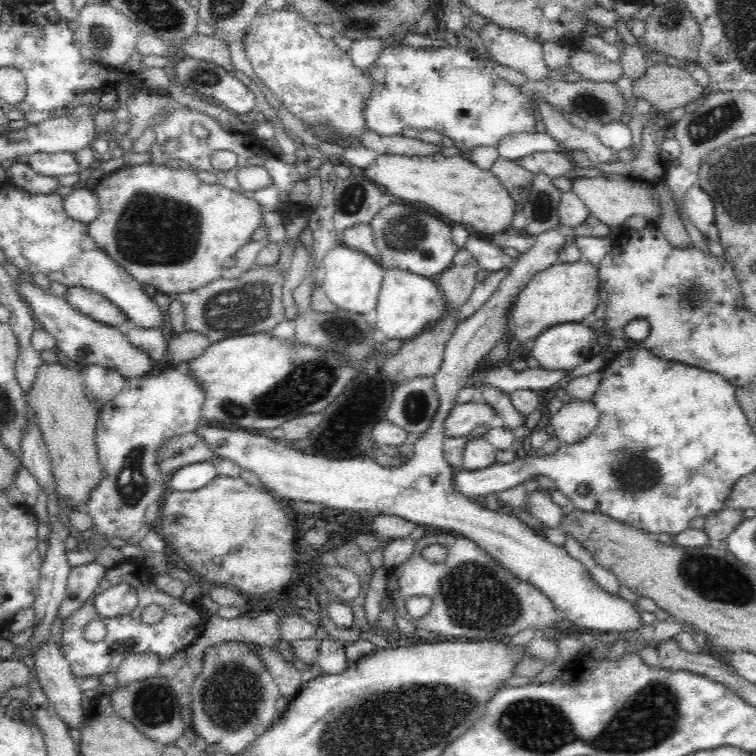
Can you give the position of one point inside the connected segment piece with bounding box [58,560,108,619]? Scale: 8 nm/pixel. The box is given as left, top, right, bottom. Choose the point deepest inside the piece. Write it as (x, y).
(83, 579)

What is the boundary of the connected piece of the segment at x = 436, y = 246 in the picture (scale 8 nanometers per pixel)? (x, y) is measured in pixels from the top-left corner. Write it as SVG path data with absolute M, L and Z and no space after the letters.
M389 204L374 216L370 225L374 244L380 251L382 267L394 267L435 279L449 268L459 250L452 239L452 224L421 205L418 212L418 208L412 208L412 204Z

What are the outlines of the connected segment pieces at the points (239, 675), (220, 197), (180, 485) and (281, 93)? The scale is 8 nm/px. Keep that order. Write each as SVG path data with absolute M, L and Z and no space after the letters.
M222 642L206 648L202 673L190 689L193 708L194 732L204 738L209 748L230 755L244 750L259 734L262 734L276 716L276 700L281 692L272 676L265 669L261 658L253 652L246 642Z
M150 163L128 167L122 166L114 172L105 173L104 176L101 176L96 184L94 184L92 193L94 193L97 205L99 206L97 217L87 224L87 231L93 243L100 250L103 250L114 262L118 263L118 266L129 272L134 277L134 280L143 284L152 284L159 292L166 292L171 296L206 286L214 282L214 280L220 280L222 278L222 271L228 265L228 260L234 258L238 249L249 241L250 235L261 224L262 210L254 201L250 201L250 199L226 189L226 186L222 186L219 182L217 185L206 185L198 179L197 170L191 170L189 167L175 170L166 167L166 165Z
M210 460L188 464L172 474L168 482L168 489L182 492L198 490L216 478L216 475L214 464Z
M283 9L269 10L266 14L256 15L245 30L243 39L244 54L252 65L262 84L280 99L288 112L298 117L307 126L329 126L337 132L335 140L344 146L346 138L358 138L367 130L363 119L365 96L371 87L365 71L352 66L350 54L345 54L332 39L323 38L315 25L306 21L297 12Z

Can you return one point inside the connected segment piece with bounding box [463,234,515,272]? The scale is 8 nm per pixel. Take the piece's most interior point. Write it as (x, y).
(489, 255)

